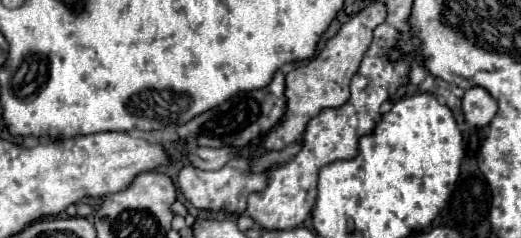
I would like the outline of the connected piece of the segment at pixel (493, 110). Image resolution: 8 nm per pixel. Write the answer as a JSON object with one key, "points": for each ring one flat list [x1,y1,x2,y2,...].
{"points":[[479,86,469,88,465,90,465,96,463,96,463,114,465,114,467,124,485,128,497,114,497,102,491,98,487,90]]}

